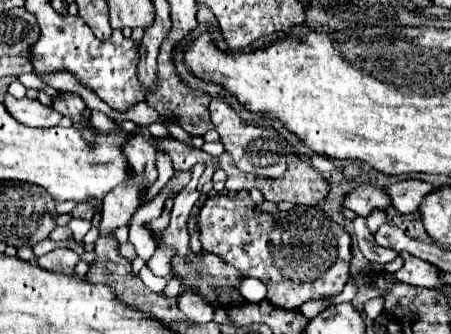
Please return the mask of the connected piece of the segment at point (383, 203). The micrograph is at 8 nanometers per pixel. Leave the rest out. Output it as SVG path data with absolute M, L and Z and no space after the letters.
M360 185L346 195L344 207L356 211L360 217L368 217L374 209L388 213L388 209L392 207L392 199L390 199L390 195L386 195L386 191L382 191L378 187Z

